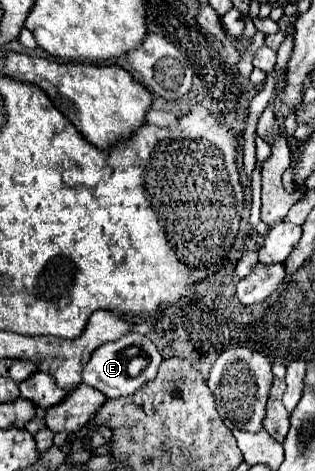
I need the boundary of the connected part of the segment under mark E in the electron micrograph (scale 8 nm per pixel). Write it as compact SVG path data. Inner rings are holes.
M130 333L118 341L100 345L92 353L90 361L82 369L82 383L94 389L100 389L106 397L124 397L138 391L138 387L142 387L142 383L146 383L148 379L154 379L160 363L162 363L162 357L156 345L144 335Z

